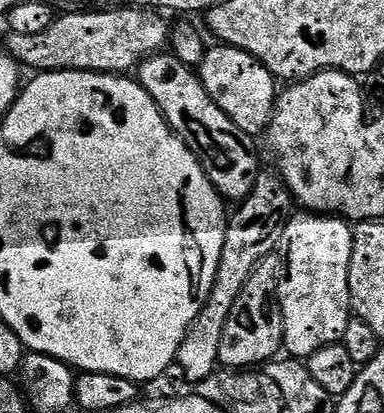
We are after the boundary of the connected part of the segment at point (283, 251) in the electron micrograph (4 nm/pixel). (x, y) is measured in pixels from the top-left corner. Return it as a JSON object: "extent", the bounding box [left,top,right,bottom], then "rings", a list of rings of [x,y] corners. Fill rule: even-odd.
{"extent":[278,215,353,359],"rings":[[[335,215],[293,216],[278,246],[282,262],[278,291],[284,316],[283,352],[289,358],[306,359],[322,347],[339,345],[352,320],[348,276],[352,258],[353,226]]]}

